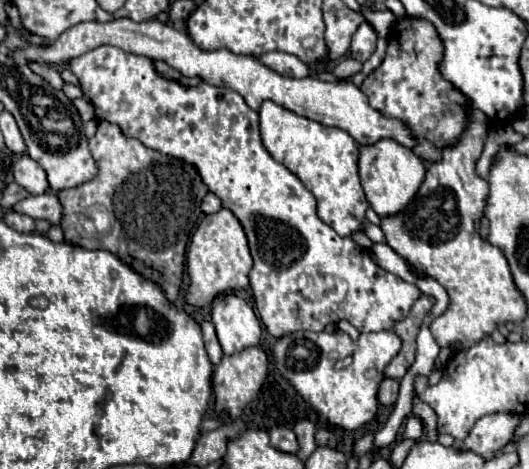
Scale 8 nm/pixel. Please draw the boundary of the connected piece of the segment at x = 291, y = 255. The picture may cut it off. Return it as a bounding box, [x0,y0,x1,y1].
[70,46,422,338]

